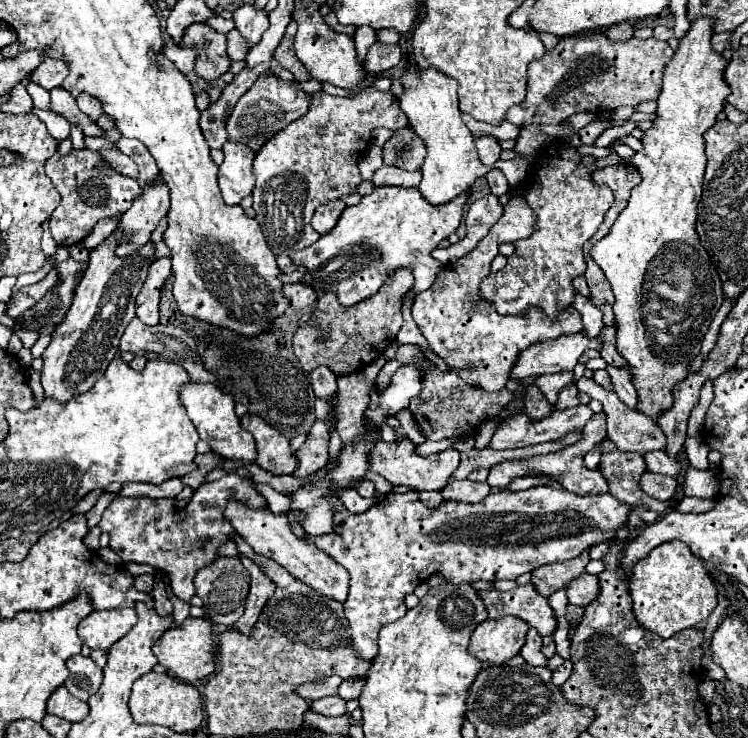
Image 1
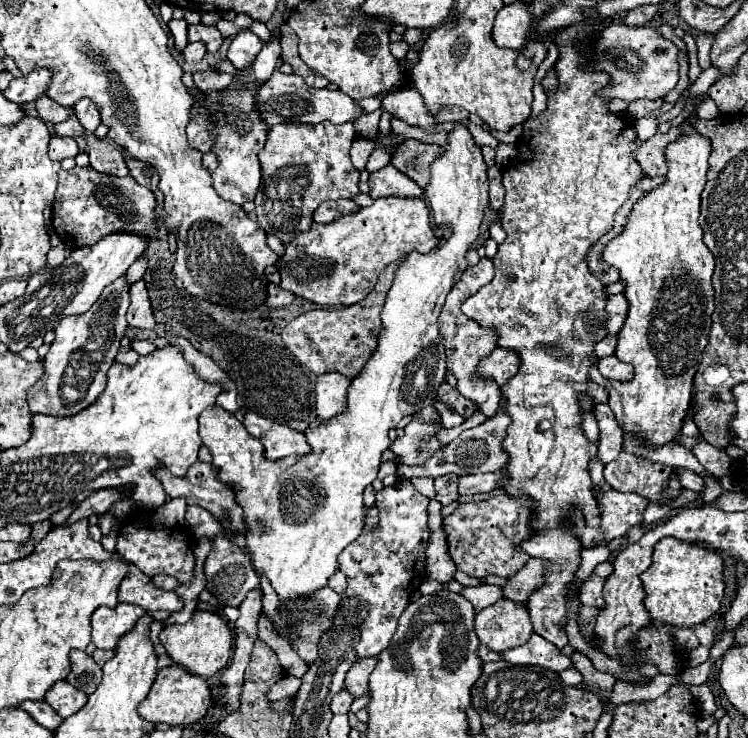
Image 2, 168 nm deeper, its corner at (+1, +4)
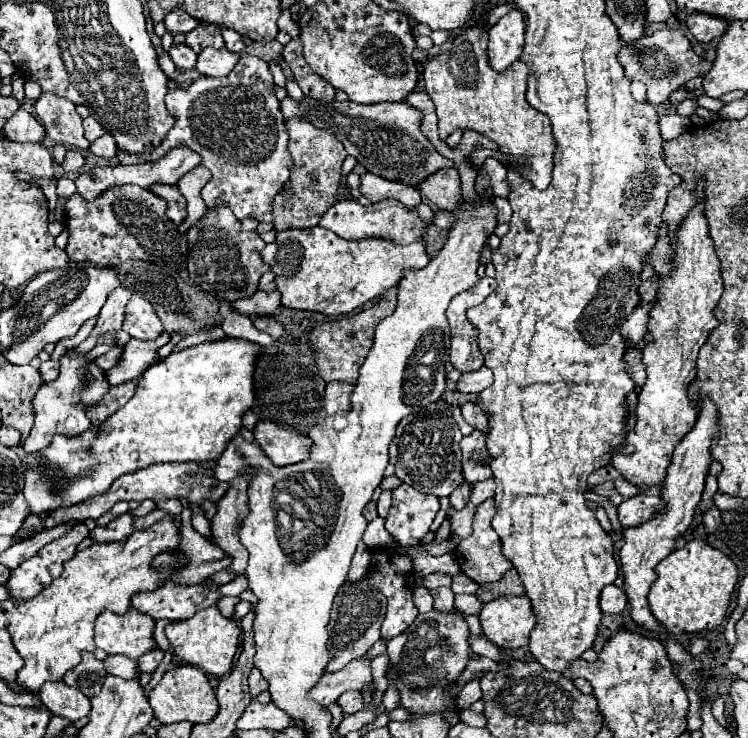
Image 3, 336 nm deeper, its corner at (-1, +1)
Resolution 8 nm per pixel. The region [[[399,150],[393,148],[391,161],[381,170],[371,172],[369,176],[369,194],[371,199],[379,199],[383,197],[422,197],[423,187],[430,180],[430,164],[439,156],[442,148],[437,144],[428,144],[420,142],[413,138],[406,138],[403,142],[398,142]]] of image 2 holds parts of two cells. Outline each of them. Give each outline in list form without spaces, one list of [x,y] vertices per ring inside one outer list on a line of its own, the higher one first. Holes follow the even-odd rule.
[[[406,138],[403,142],[398,142],[399,150],[393,148],[390,164],[397,170],[409,176],[419,184],[420,188],[426,186],[430,180],[430,164],[439,156],[442,148],[437,144],[420,142],[413,138]]]
[[[388,163],[381,170],[371,172],[369,176],[369,194],[371,199],[383,197],[422,197],[423,188],[419,184]]]

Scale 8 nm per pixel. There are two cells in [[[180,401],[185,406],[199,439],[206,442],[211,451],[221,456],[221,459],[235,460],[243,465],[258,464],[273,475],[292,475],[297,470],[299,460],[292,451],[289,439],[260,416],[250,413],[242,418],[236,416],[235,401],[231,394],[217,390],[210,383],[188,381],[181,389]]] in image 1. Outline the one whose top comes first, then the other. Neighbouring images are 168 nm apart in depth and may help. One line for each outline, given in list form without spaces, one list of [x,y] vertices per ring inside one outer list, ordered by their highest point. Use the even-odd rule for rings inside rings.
[[[188,381],[181,389],[180,401],[185,406],[199,439],[206,442],[212,452],[223,460],[235,460],[243,465],[257,464],[256,443],[252,434],[242,428],[241,418],[236,416],[234,411],[235,401],[231,394],[217,390],[217,387],[210,383]]]
[[[248,413],[241,418],[244,430],[250,432],[256,443],[257,464],[273,475],[292,475],[299,460],[290,446],[289,439],[270,426],[263,418]]]

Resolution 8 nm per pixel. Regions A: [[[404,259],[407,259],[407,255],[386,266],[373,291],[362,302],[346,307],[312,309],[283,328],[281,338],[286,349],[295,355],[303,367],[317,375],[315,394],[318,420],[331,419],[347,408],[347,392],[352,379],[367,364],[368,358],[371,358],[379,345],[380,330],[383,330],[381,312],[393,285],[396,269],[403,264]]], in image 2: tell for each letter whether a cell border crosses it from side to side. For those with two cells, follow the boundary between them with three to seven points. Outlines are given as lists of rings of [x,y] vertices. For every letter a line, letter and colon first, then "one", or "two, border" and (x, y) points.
A: two, border (317, 375), (327, 371), (338, 371), (351, 379)

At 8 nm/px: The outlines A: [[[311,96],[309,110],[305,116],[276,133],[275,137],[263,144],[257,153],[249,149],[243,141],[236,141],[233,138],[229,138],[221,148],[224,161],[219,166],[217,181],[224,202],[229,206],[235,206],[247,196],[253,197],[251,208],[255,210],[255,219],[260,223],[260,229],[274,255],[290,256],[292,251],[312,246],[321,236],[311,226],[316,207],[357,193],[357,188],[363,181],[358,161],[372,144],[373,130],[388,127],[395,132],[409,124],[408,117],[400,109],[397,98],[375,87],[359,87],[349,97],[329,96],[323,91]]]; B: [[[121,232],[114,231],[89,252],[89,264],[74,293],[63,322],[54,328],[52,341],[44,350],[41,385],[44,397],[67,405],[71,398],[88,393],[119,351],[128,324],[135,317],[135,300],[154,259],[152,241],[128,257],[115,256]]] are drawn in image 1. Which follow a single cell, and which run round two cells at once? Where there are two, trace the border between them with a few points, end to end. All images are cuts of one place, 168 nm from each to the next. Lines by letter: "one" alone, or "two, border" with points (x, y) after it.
A: two, border (255, 153), (252, 161), (254, 185), (251, 195)
B: one

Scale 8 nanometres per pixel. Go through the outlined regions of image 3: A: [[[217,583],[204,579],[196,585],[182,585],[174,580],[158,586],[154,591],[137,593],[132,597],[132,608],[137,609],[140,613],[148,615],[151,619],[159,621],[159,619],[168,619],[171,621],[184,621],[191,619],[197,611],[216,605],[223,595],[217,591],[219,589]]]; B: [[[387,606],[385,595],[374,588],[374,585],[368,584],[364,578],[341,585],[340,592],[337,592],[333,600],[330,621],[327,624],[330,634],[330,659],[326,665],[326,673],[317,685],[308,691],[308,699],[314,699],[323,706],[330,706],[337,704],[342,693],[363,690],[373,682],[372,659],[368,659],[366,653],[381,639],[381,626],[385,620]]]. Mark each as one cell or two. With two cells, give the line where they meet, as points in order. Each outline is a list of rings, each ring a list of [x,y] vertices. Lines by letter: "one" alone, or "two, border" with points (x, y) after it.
A: one
B: two, border (365, 656), (360, 656), (348, 662), (342, 668), (326, 673)

